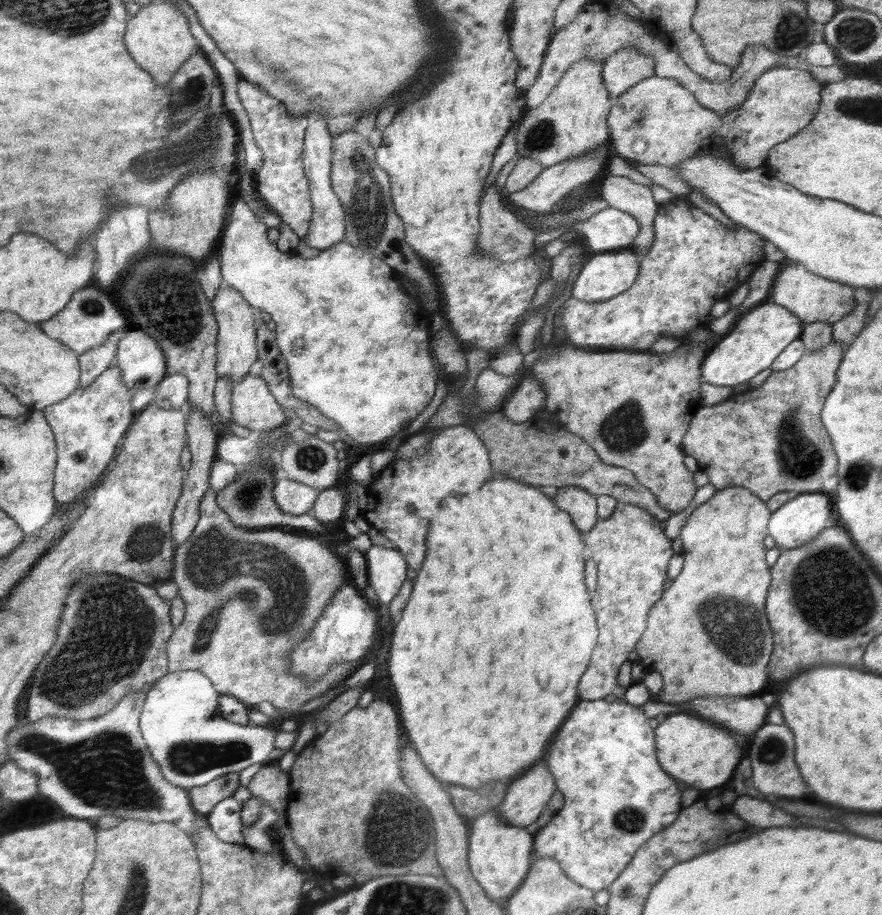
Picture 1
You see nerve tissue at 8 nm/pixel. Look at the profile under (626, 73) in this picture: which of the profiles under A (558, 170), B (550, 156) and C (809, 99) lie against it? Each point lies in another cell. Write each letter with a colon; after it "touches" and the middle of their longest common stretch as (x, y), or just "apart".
A: apart
B: touches (603, 82)
C: touches (633, 85)

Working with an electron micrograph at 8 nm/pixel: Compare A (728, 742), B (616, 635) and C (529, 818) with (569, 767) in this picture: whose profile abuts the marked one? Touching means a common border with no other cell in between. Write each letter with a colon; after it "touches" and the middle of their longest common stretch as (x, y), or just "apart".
A: touches (657, 758)
B: touches (604, 698)
C: touches (551, 773)

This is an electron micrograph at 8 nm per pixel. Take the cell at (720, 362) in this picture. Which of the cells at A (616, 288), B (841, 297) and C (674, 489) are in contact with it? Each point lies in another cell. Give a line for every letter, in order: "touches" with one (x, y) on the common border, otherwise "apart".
A: apart
B: touches (787, 309)
C: touches (700, 366)

